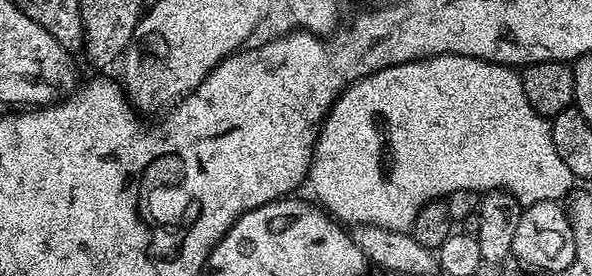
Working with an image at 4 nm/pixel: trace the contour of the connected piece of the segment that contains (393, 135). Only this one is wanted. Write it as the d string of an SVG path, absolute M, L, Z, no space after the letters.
M445 53L439 57L428 57L421 61L409 61L381 69L367 77L359 77L353 85L343 89L341 95L334 100L334 106L330 108L318 131L318 142L314 145L314 162L310 165L308 185L314 188L313 200L343 226L371 224L373 227L400 232L413 230L416 215L428 202L445 199L456 191L471 189L473 193L482 195L489 190L507 190L522 207L525 207L541 201L561 202L569 198L575 188L573 185L576 185L576 179L556 151L550 121L541 117L532 107L532 103L528 103L528 95L524 95L524 83L517 68Z

